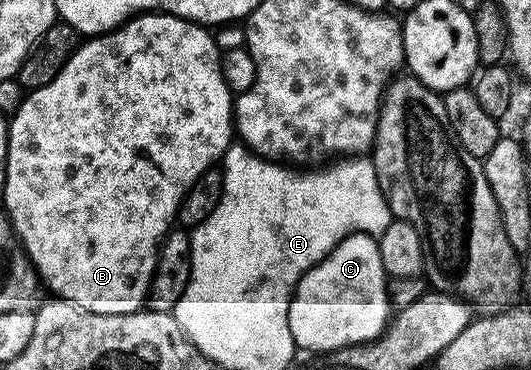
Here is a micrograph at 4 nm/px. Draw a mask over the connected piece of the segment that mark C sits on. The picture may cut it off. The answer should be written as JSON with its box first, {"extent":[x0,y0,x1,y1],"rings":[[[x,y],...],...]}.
{"extent":[288,235,392,353],"rings":[[[350,235],[342,239],[294,286],[288,309],[288,329],[292,329],[295,348],[306,351],[333,353],[342,347],[355,347],[358,343],[377,340],[387,330],[392,319],[392,304],[388,290],[388,276],[380,261],[378,240],[373,235]]]}

